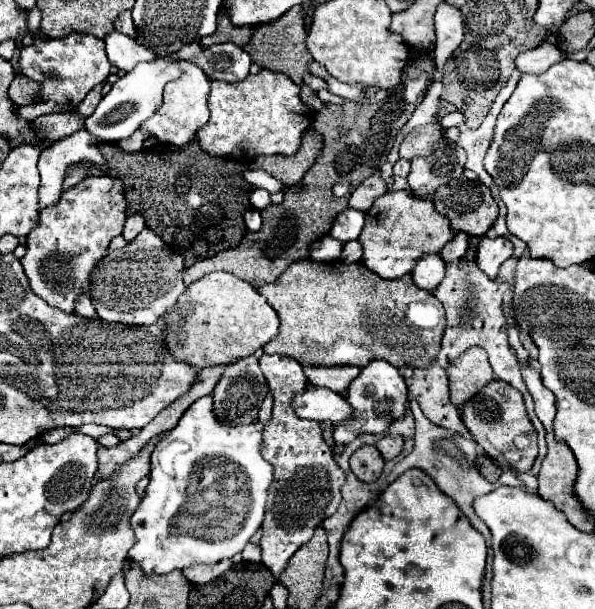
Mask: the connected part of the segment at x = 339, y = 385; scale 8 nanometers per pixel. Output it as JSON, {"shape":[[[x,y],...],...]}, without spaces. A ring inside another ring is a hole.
{"shape":[[[304,366],[304,374],[310,384],[326,386],[338,394],[350,386],[360,374],[358,366]]]}

